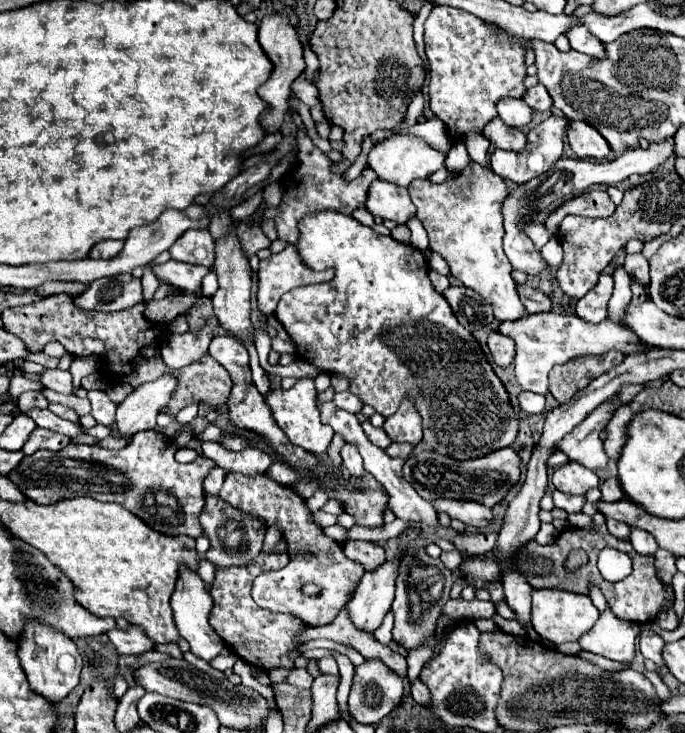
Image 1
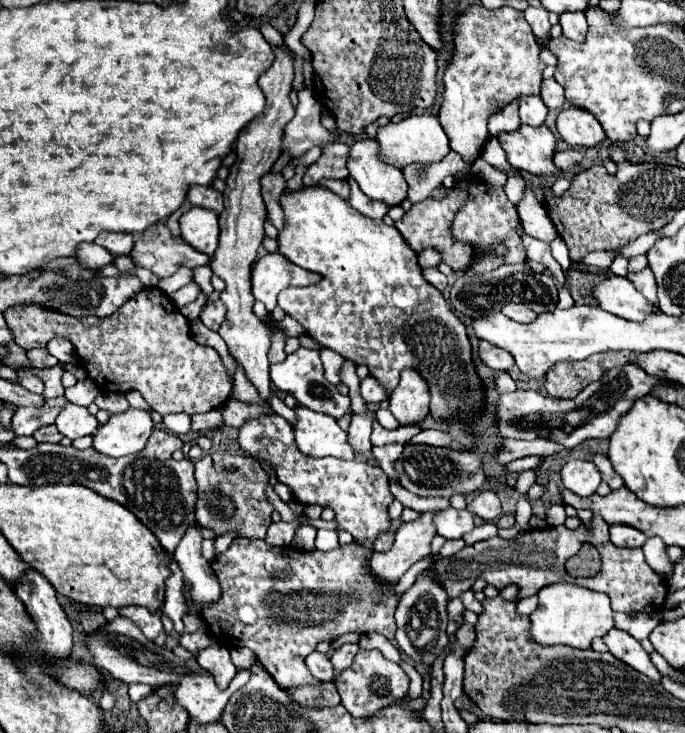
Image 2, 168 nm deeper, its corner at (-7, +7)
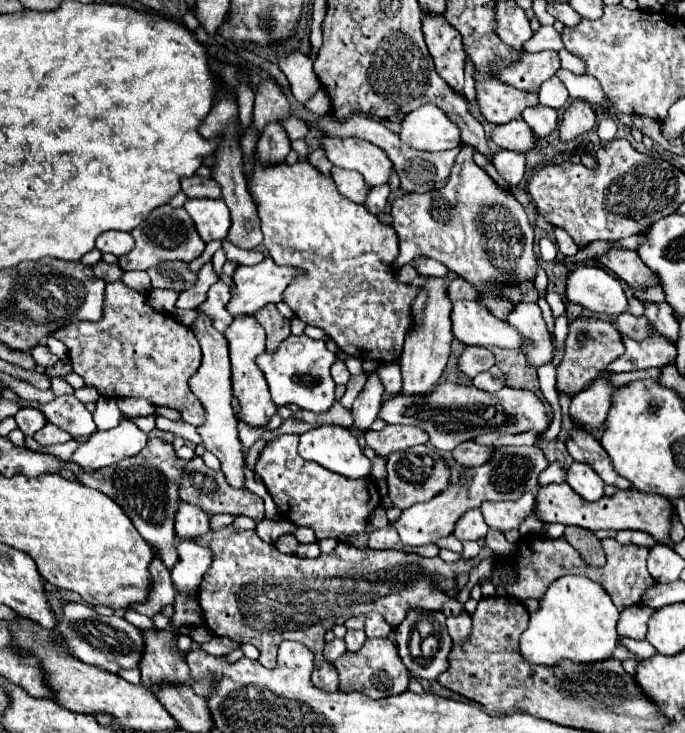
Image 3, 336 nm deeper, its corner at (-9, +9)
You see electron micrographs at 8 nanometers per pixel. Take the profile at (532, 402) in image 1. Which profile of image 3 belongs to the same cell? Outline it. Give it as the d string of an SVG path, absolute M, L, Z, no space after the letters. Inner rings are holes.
M491 367L487 373L481 373L479 377L475 377L475 379L473 379L473 385L475 385L477 389L483 389L483 391L493 393L493 391L503 389L503 385L505 385L505 375L501 373L501 369Z

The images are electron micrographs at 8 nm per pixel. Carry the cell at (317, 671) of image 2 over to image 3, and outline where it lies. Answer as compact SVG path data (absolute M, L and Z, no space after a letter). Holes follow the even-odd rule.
M333 639L331 643L325 645L325 649L323 649L323 659L325 659L325 663L333 663L333 661L339 659L345 651L347 651L347 649L345 649L345 641L343 641L343 639Z

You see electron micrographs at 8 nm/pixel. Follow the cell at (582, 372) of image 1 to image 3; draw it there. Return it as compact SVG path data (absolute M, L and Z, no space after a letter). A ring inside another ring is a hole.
M577 317L569 323L569 335L565 341L565 353L557 367L557 391L561 397L573 397L583 391L599 373L625 353L619 331L607 321L595 317Z

